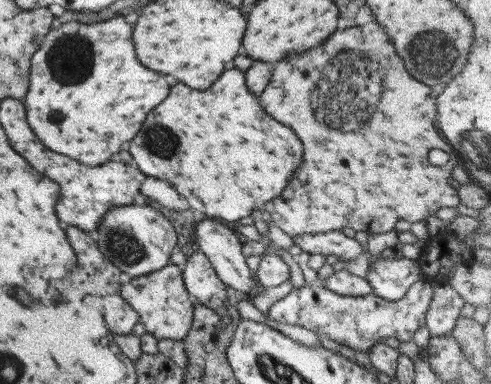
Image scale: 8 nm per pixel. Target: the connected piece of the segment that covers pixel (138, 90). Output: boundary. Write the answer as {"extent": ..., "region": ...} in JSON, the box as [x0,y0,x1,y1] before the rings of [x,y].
{"extent":[23,16,169,166],"region":[[[119,16],[95,26],[67,22],[57,30],[51,29],[42,38],[41,48],[31,59],[29,90],[23,104],[27,108],[29,126],[49,150],[69,156],[87,166],[105,164],[123,148],[125,142],[137,136],[147,114],[165,100],[165,96],[169,94],[165,76],[141,66],[135,56],[131,34],[133,26]]]}

